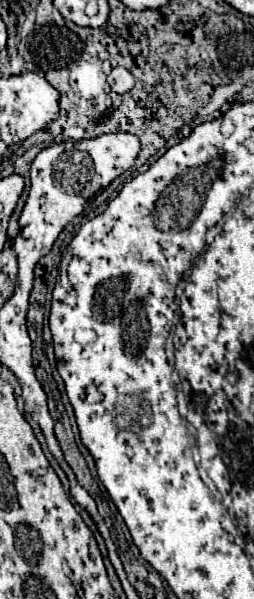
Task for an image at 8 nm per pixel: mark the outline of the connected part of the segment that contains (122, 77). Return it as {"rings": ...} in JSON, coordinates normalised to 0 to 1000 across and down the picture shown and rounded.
{"rings":[[[457,112],[433,125],[425,125],[425,142],[433,142],[433,149],[441,152],[457,152],[457,155],[496,155],[496,152],[512,152],[520,145],[528,145],[528,129],[520,129],[520,122],[504,119],[504,115],[488,115],[488,112]]]}

